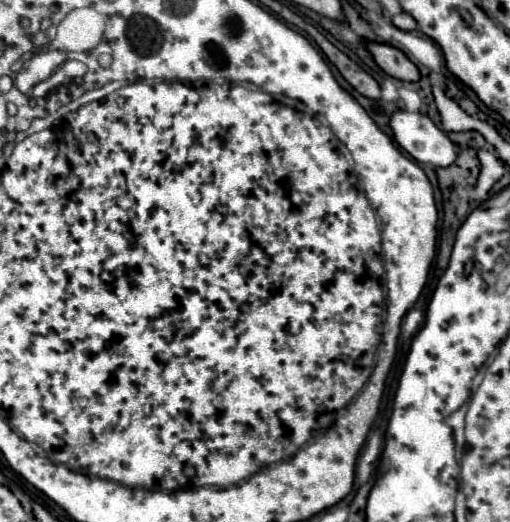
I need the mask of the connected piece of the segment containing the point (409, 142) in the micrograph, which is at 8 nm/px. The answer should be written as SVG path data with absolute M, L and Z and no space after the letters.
M400 110L390 118L390 126L396 142L418 162L450 166L456 160L456 146L428 116Z

